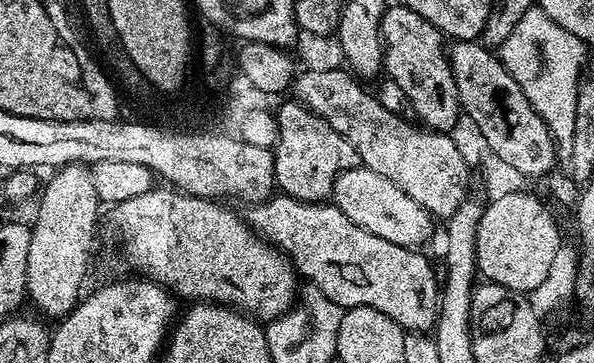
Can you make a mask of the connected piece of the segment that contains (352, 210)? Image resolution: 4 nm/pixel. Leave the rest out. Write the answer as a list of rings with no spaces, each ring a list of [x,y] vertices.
[[[363,165],[343,171],[335,179],[331,200],[351,222],[395,245],[419,248],[433,234],[435,220],[431,213],[425,211],[399,187],[394,186],[389,178],[384,178]]]

